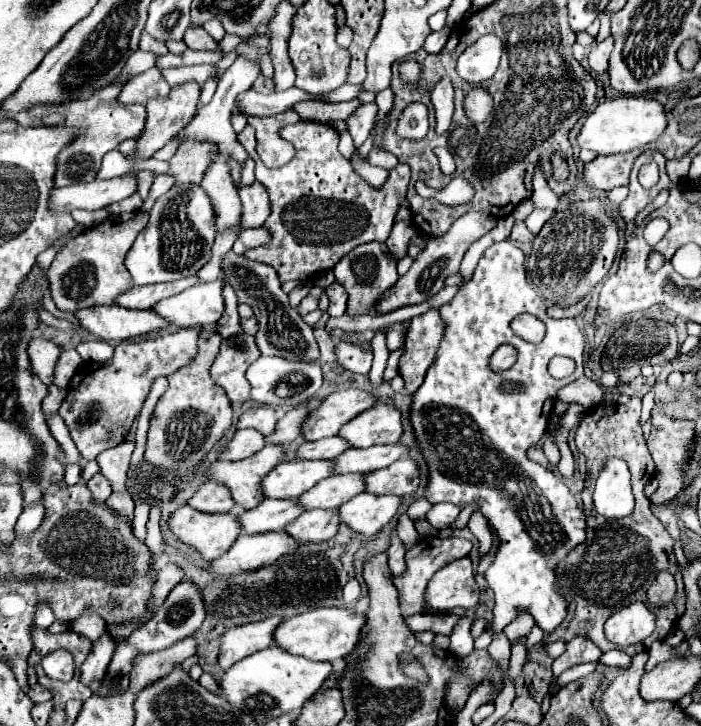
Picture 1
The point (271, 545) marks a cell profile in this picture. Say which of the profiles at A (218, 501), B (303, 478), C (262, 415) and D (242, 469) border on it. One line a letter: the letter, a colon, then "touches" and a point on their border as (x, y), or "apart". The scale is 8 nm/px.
A: apart
B: apart
C: apart
D: apart

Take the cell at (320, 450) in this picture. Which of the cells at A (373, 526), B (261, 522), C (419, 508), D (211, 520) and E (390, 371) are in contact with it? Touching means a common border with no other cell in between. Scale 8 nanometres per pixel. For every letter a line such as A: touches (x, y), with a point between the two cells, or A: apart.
A: apart
B: apart
C: apart
D: apart
E: apart

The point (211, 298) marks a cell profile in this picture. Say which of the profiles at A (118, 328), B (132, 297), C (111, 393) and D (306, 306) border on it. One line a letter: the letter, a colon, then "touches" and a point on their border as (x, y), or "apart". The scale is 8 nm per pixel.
A: touches (163, 317)
B: touches (175, 294)
C: touches (188, 327)
D: apart

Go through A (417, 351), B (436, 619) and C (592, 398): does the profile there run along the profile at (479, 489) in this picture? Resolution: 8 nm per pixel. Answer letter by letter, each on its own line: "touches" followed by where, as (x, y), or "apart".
A: touches (435, 351)
B: apart
C: touches (567, 383)

